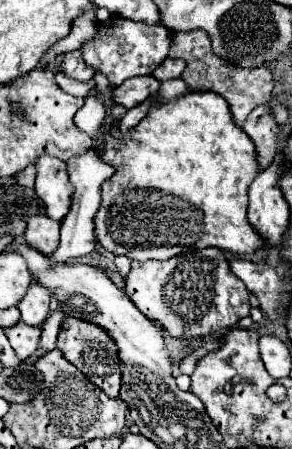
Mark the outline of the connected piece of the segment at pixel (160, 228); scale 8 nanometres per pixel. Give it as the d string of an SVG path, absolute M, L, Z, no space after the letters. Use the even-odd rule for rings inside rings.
M189 92L187 96L183 96L179 100L161 102L159 106L153 104L149 114L145 116L145 120L139 122L131 132L127 132L123 136L123 140L115 140L115 138L111 138L111 134L105 134L103 136L103 154L101 156L107 164L111 164L115 168L115 174L109 180L105 180L103 186L101 186L101 208L95 214L95 234L97 234L99 244L105 250L109 250L113 254L127 256L131 260L143 262L143 260L149 260L149 258L167 260L175 254L183 254L183 252L189 252L189 250L203 250L207 246L219 246L221 250L231 252L231 254L253 254L253 252L257 252L265 246L265 238L247 220L247 188L253 182L253 178L257 176L255 144L239 126L235 126L231 110L227 108L227 102L219 94L215 94L215 92ZM189 204L193 208L201 210L201 212L189 212Z

